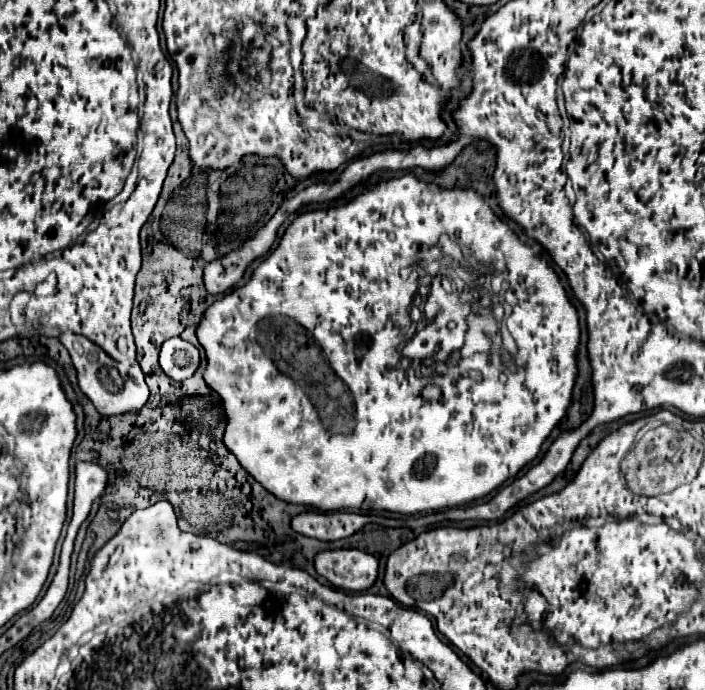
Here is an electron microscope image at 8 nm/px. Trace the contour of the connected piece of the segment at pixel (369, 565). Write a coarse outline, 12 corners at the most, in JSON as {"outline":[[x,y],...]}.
{"outline":[[326,550],[316,572],[348,592],[378,580],[380,562],[362,550]]}

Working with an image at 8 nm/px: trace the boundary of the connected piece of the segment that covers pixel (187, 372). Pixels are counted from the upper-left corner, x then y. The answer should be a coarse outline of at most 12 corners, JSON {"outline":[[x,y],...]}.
{"outline":[[182,338],[160,348],[160,368],[172,380],[190,378],[200,352]]}

